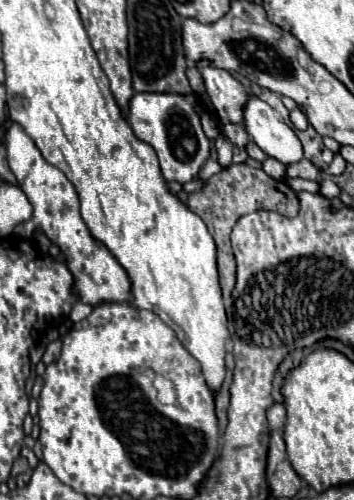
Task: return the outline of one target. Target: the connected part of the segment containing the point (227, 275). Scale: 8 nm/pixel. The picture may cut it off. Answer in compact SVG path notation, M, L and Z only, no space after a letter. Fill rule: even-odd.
M231 164L229 168L223 168L219 174L211 176L203 190L189 194L187 206L197 216L203 218L211 236L215 238L219 284L221 284L225 300L231 300L231 292L233 292L233 286L235 286L235 256L233 256L231 242L229 242L229 236L231 236L235 222L241 216L257 212L261 208L263 210L279 210L279 214L283 214L283 216L295 216L297 210L299 210L297 194L287 186L285 180L275 180L275 178L267 176L263 170L251 168L247 164Z

